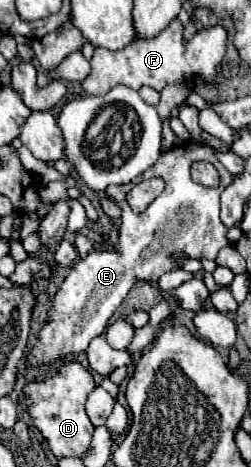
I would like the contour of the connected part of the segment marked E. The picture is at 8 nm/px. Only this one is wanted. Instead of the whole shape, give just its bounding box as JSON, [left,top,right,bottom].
[27,142,231,366]

